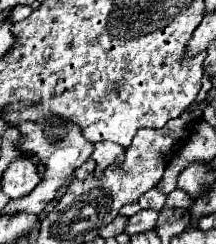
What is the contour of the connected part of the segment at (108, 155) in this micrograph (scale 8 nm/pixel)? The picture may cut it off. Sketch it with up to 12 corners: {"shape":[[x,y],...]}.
{"shape":[[96,143],[92,159],[96,177],[112,163],[122,163],[124,149],[114,143]]}

